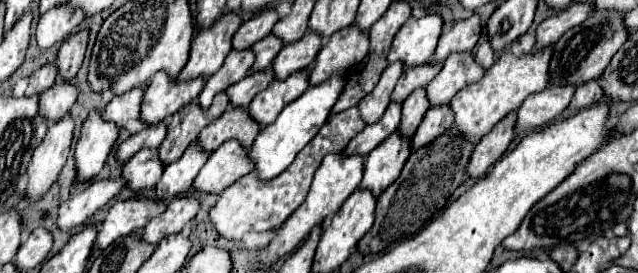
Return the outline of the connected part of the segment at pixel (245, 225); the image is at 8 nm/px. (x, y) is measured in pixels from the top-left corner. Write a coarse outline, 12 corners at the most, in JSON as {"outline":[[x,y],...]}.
{"outline":[[330,115],[280,177],[240,177],[210,209],[224,239],[270,231],[304,203],[328,153],[366,125]]}

